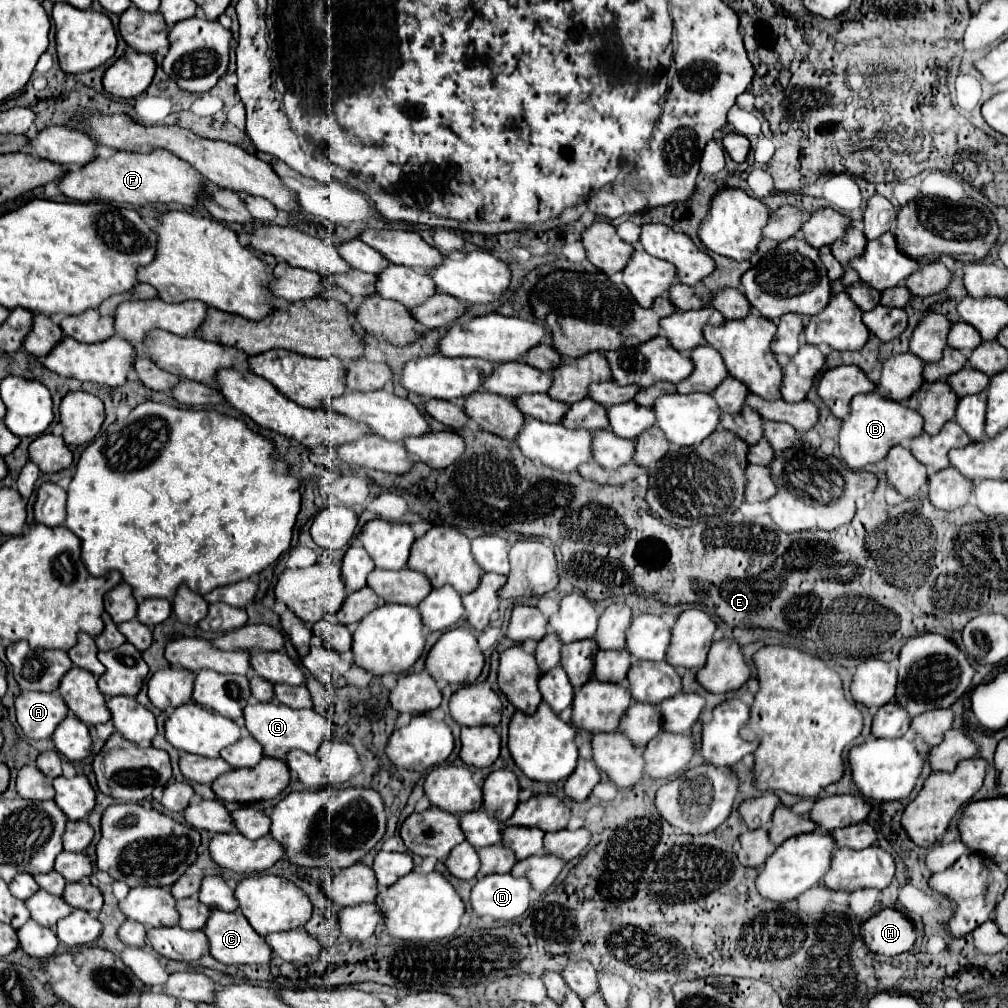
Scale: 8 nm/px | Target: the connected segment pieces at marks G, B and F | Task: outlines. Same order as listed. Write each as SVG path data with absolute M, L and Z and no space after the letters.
M277 700L271 702L249 702L245 708L245 726L249 734L261 742L263 752L273 758L285 758L291 750L303 750L315 754L325 738L327 720L315 710L293 710Z
M877 392L853 396L849 408L851 410L843 418L841 432L839 432L839 452L843 462L851 470L859 470L867 464L883 460L885 452L889 452L891 446L905 444L913 436L919 436L923 432L923 418L915 410L899 402L885 400L883 396L877 396Z
M155 148L151 152L117 150L109 158L95 158L81 168L67 170L59 180L59 190L67 198L81 202L115 200L133 206L145 206L155 202L181 202L183 206L197 206L197 196L201 194L203 182L205 178L197 176L197 172L189 168L189 164L185 164L171 152L165 152L163 148Z

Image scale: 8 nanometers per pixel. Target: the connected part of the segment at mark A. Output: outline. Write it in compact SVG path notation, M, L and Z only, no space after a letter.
M21 692L15 700L17 724L29 738L49 738L69 708L59 692Z

